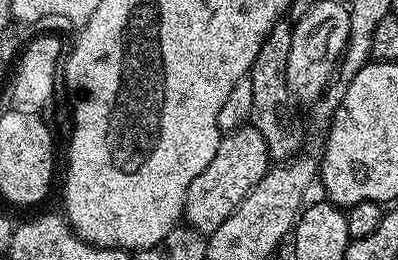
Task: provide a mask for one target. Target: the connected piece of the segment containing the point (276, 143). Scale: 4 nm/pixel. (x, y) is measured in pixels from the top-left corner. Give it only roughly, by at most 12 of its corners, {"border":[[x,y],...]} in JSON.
{"border":[[280,20],[248,72],[250,123],[273,162],[297,156],[288,92],[292,25]]}

